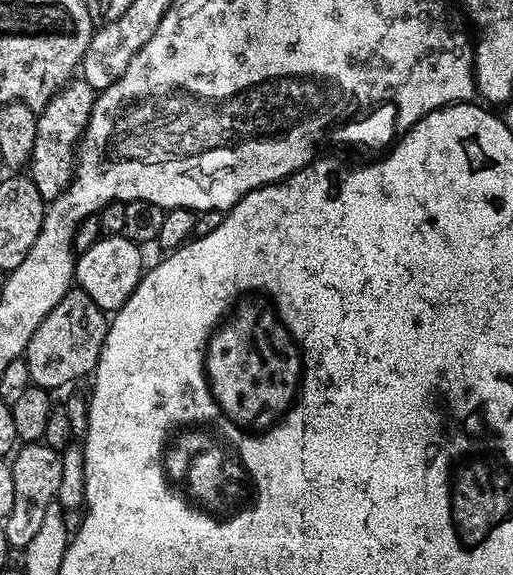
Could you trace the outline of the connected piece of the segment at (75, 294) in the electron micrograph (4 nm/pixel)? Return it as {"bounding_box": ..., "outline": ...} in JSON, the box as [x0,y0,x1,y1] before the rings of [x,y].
{"bounding_box":[25,287,108,390],"outline":[[[72,287],[70,292],[45,314],[45,318],[33,336],[29,338],[29,346],[25,359],[29,366],[29,378],[36,388],[56,390],[79,380],[82,376],[90,377],[95,370],[95,363],[103,349],[103,340],[107,337],[108,317],[85,294],[82,288]]]}

